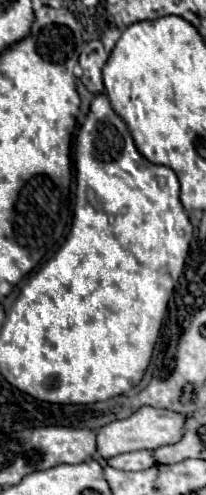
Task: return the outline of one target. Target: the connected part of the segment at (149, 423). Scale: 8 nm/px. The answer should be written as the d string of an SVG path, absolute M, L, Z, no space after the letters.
M146 405L146 407L138 409L134 415L130 415L128 419L112 421L112 423L100 427L96 433L96 453L92 459L96 459L96 461L110 459L110 457L138 451L138 449L154 451L162 445L172 445L172 443L180 441L182 429L184 429L184 417L182 415L168 411L168 409L154 409L154 407Z

